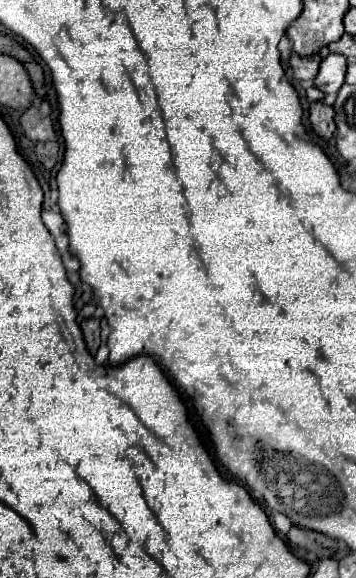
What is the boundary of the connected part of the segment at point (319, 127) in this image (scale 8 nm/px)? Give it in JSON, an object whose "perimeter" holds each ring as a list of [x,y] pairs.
{"perimeter":[[[314,103],[310,107],[310,125],[314,129],[314,133],[322,139],[330,139],[336,133],[336,123],[334,123],[334,111],[332,107],[324,105],[324,103]]]}

